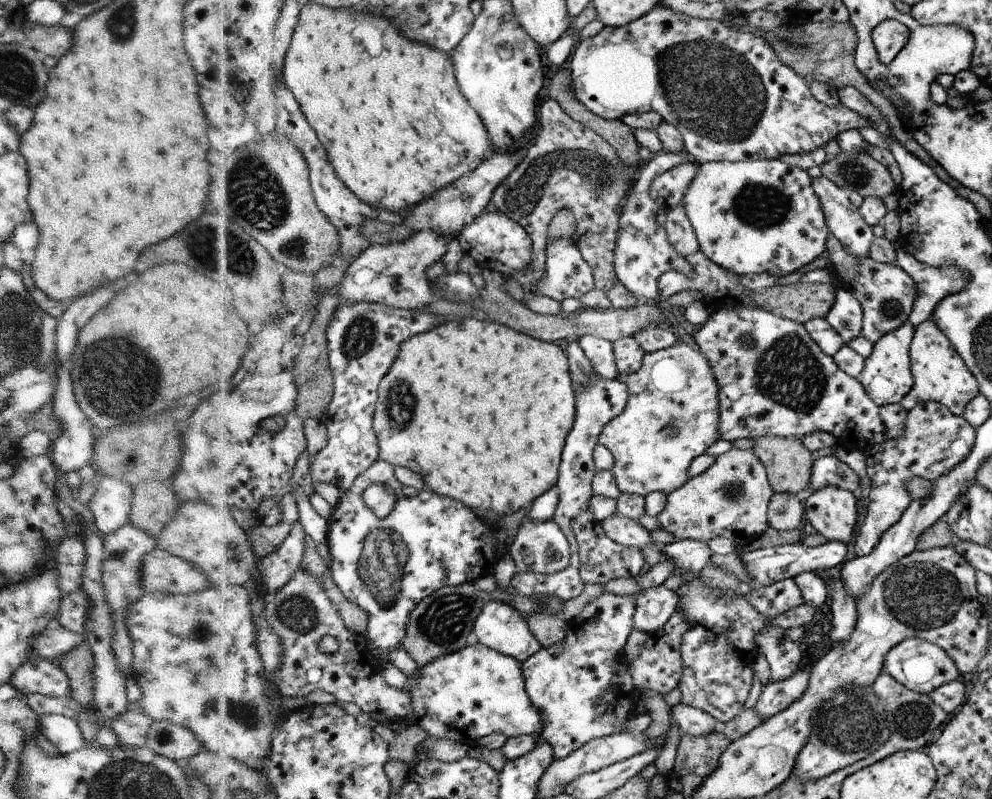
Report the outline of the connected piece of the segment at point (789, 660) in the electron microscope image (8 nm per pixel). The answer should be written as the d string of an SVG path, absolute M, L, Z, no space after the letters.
M768 622L768 624L764 624L764 628L760 630L760 634L754 640L758 644L758 650L763 652L766 660L768 660L768 664L770 664L770 680L772 681L786 680L798 670L801 663L805 660L804 645L788 638L786 629L780 628L778 623L770 624Z

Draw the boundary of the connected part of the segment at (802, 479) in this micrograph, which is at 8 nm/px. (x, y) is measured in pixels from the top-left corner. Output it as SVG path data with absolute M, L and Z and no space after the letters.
M762 436L753 440L752 450L764 463L767 470L767 479L774 493L792 493L801 495L808 487L812 473L814 453L801 441L800 437Z

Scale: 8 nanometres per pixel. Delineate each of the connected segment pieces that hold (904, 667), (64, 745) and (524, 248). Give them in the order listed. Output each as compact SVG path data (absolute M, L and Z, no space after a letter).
M920 638L906 639L894 646L885 657L884 672L897 679L906 688L927 695L932 694L939 686L962 677L947 651Z
M42 714L38 716L38 730L48 742L56 746L58 755L70 754L80 750L86 744L77 720L62 715Z
M500 211L483 212L466 226L466 230L459 236L466 254L471 256L481 269L488 268L501 274L505 280L514 279L516 272L528 274L528 270L534 270L533 239L521 223L517 223Z

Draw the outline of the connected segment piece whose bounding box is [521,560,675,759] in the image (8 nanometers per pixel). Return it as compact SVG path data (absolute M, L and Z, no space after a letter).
M660 561L646 568L636 577L637 593L632 596L617 596L603 591L598 598L588 602L584 610L568 621L564 642L560 646L541 647L538 652L521 663L525 689L532 706L538 710L542 720L541 738L553 747L555 759L563 759L581 749L587 742L595 738L609 737L611 734L627 732L626 721L638 714L637 706L642 694L638 694L632 678L628 673L628 658L624 653L626 642L636 628L637 594L642 590L663 585L675 574L675 566L670 561Z

